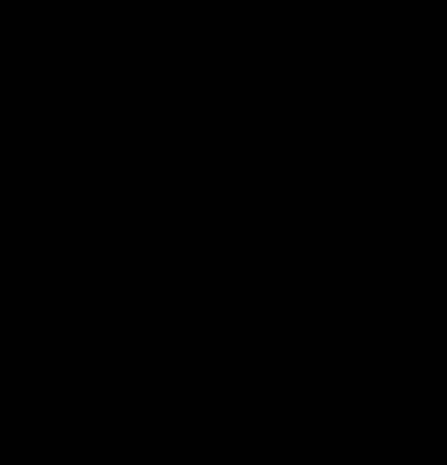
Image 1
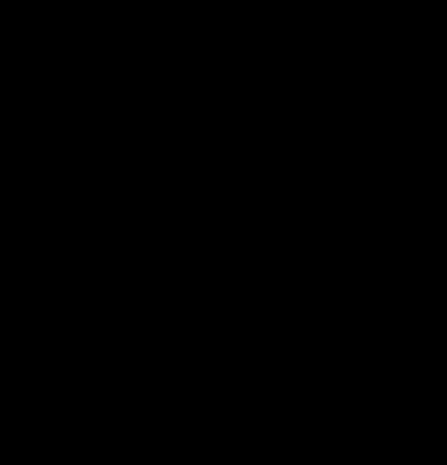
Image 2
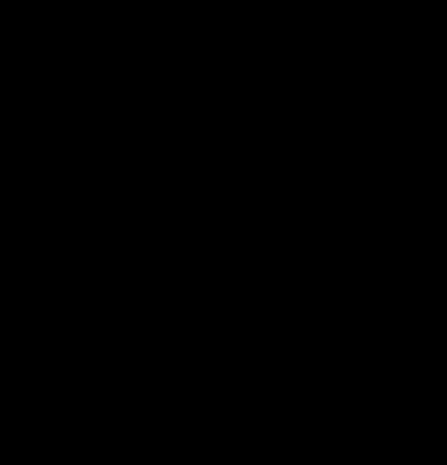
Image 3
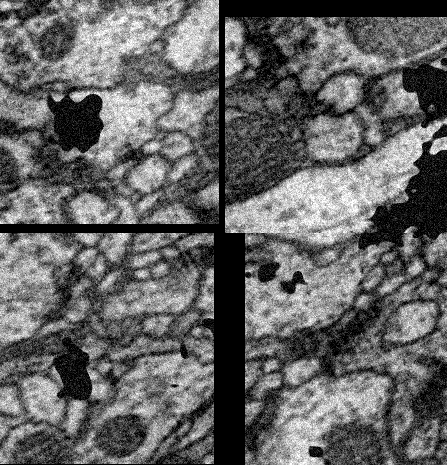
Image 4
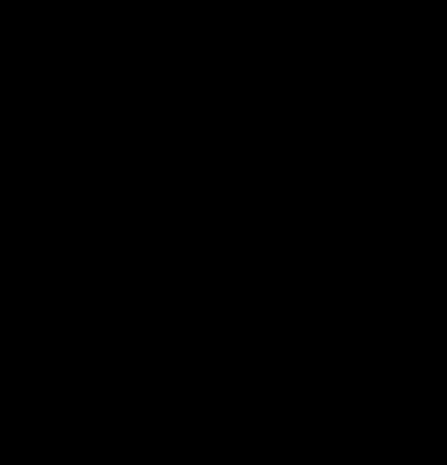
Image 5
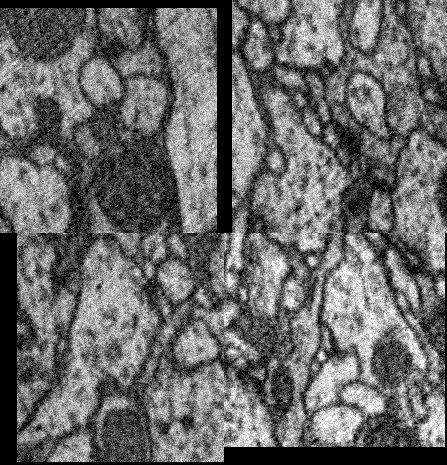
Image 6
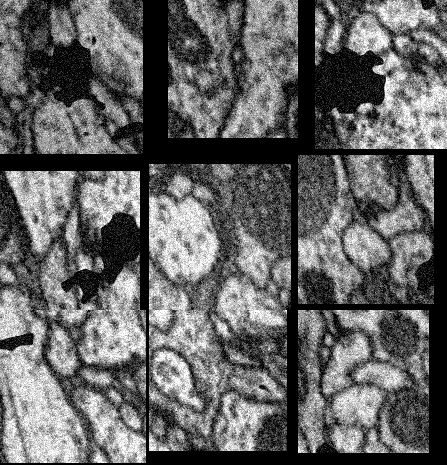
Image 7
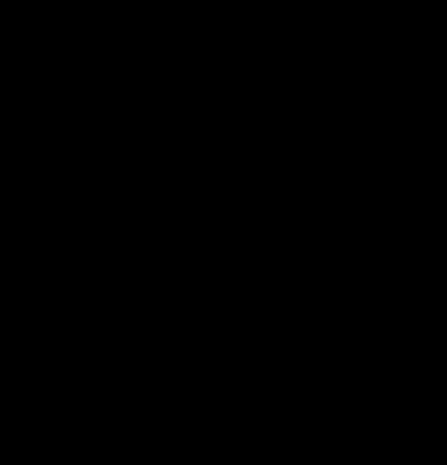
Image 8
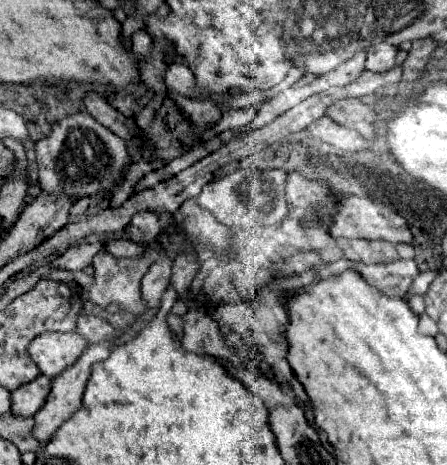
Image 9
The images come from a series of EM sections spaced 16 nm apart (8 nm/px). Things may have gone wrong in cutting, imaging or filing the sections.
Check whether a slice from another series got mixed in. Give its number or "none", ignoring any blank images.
9

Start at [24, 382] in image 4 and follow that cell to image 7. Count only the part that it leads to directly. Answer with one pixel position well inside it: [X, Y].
[358, 405]

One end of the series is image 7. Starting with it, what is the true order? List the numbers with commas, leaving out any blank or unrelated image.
7, 6, 4

